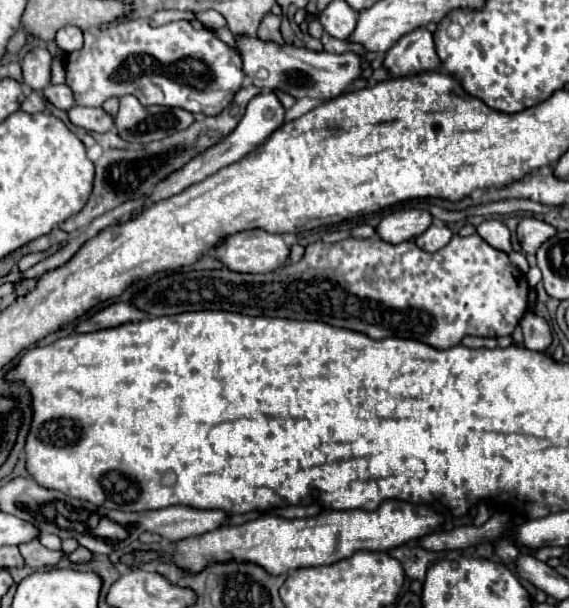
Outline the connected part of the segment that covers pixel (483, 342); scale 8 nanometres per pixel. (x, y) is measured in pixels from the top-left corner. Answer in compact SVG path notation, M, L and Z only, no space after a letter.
M466 336L462 340L464 346L468 348L494 348L496 346L496 340L494 338L476 338L476 336Z

